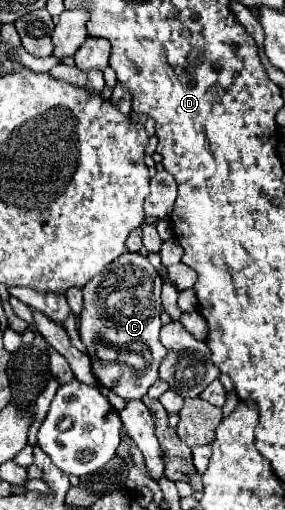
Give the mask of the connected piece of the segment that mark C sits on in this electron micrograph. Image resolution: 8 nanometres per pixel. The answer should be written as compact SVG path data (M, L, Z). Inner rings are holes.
M124 252L104 272L94 276L84 288L84 312L80 314L80 338L88 348L92 372L98 382L114 390L124 400L142 398L158 380L158 366L166 356L166 348L158 340L162 278L140 252ZM98 344L110 348L110 354L98 350Z

